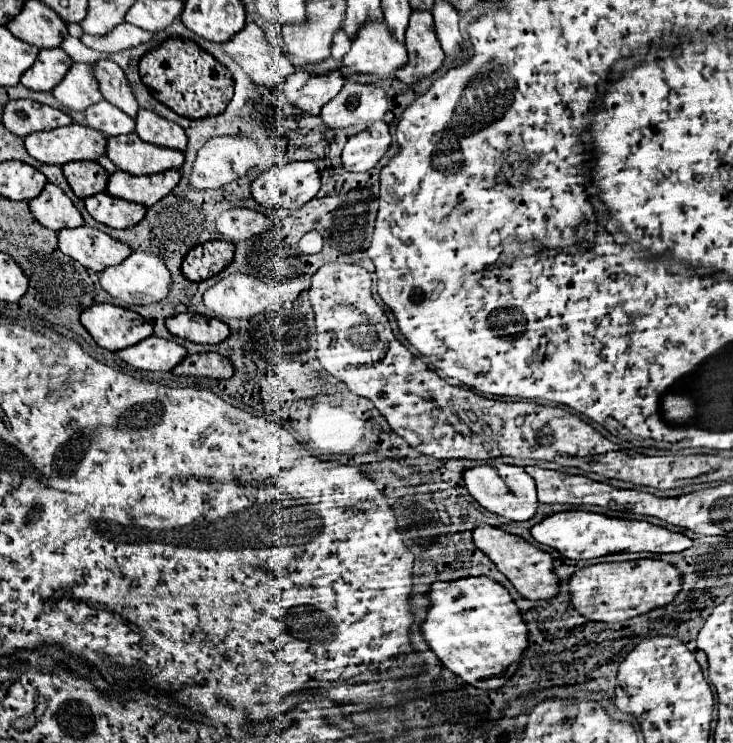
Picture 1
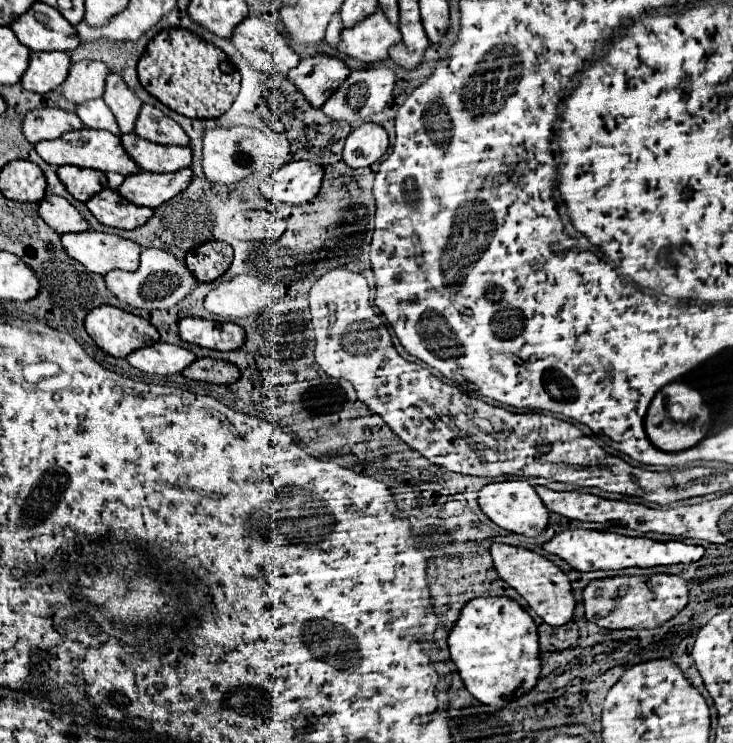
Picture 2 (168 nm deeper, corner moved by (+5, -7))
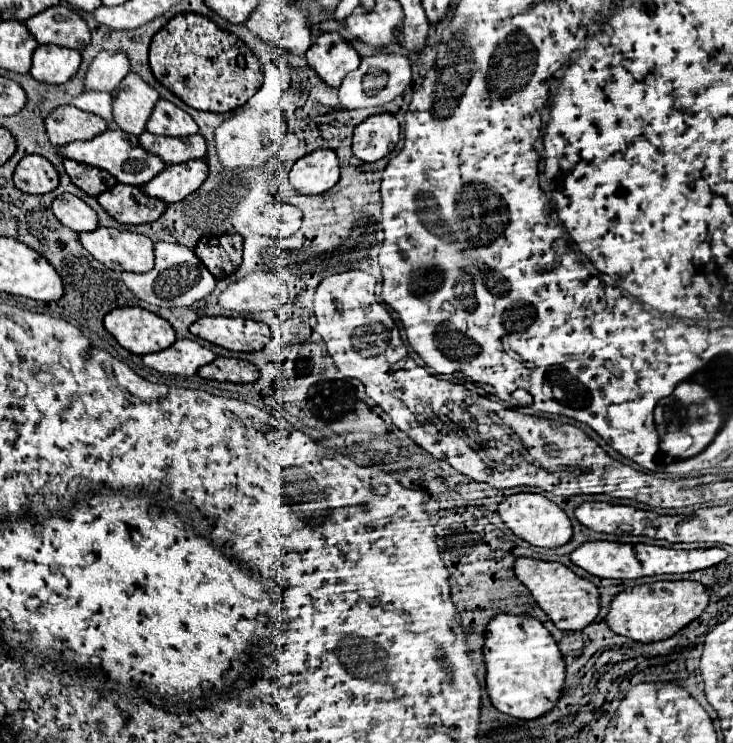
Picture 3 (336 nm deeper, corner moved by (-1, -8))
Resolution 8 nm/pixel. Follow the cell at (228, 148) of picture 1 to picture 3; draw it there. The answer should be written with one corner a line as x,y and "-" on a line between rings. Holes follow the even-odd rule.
239,111
237,115
225,119
215,129
215,147
219,163
227,169
251,169
263,167
283,145
287,131
287,121
283,111
277,113
259,113
259,111

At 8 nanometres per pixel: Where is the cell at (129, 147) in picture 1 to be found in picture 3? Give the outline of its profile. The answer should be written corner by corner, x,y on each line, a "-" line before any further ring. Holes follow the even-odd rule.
143,131
139,135
139,143
147,153
161,157
167,165
185,163
191,159
203,159
207,153
205,139
199,133
191,137
159,137

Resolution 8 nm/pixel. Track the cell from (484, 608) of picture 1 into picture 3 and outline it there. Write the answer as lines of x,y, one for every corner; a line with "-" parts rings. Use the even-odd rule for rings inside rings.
497,613
489,619
483,639
483,659
487,669
485,687
491,705
517,719
535,719
547,713
563,691
565,663
555,639
543,623
531,615

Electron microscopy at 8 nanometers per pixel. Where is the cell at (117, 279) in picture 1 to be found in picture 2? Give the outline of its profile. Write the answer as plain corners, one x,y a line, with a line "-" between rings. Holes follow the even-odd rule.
145,248
141,252
141,264
137,272
125,272
125,270
111,270
105,276
107,288
125,304
133,308
153,310
153,308
171,308
177,302
181,302
187,294
193,292
197,286
195,276
189,272
185,262
177,260
171,252
159,250
159,248

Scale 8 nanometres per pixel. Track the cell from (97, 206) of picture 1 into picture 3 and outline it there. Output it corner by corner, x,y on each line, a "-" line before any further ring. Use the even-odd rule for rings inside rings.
117,183
113,189
101,193
97,201
113,219
117,219
123,225
151,223
159,219
167,209
163,201
151,199
143,195
139,187
123,185
123,183

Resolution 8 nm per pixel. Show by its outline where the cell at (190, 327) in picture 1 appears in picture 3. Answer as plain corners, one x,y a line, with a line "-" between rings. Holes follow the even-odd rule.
201,317
189,327
189,331
195,337
229,351
259,351
271,337
267,325
241,317

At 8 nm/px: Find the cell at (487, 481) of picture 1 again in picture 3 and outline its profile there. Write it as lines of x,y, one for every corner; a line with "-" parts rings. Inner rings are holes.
515,493
505,497
497,505
497,513
505,527
509,527
519,539
529,541
537,547
559,547
571,539
571,521
559,505
549,501
541,493

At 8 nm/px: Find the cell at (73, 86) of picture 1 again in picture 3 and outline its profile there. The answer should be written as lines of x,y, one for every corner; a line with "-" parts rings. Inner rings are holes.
101,51
91,61
91,65
85,73
85,89
111,93
127,73
129,73
129,61
127,61
125,53

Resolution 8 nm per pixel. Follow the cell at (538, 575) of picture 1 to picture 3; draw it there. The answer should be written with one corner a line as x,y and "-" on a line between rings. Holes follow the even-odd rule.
517,557
513,571
515,571
515,577
531,591
537,605
549,615
549,619
555,623
557,629
579,631
597,617
597,613
599,613
599,591
597,591
597,587
591,581
577,577
565,565
543,561
543,559

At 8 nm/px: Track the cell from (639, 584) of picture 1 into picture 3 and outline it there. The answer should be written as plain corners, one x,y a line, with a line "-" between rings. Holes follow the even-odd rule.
655,581
635,585
617,593
609,605
605,623
617,635
625,635
633,641
661,641
675,635
687,623
697,619
707,607
707,589
697,581

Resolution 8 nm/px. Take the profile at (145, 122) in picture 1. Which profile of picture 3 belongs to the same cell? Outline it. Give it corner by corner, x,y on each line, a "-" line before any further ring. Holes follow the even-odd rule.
159,101
147,121
147,131
151,131
153,135
169,135
169,137
189,137
193,133
197,133
197,125
195,121
181,111
179,107
175,107
169,101

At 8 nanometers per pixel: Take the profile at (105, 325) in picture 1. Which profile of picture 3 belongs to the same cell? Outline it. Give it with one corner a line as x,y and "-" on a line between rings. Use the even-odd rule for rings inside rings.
117,307
107,313
103,325
121,347
135,355
161,351
175,341
173,327
141,307

